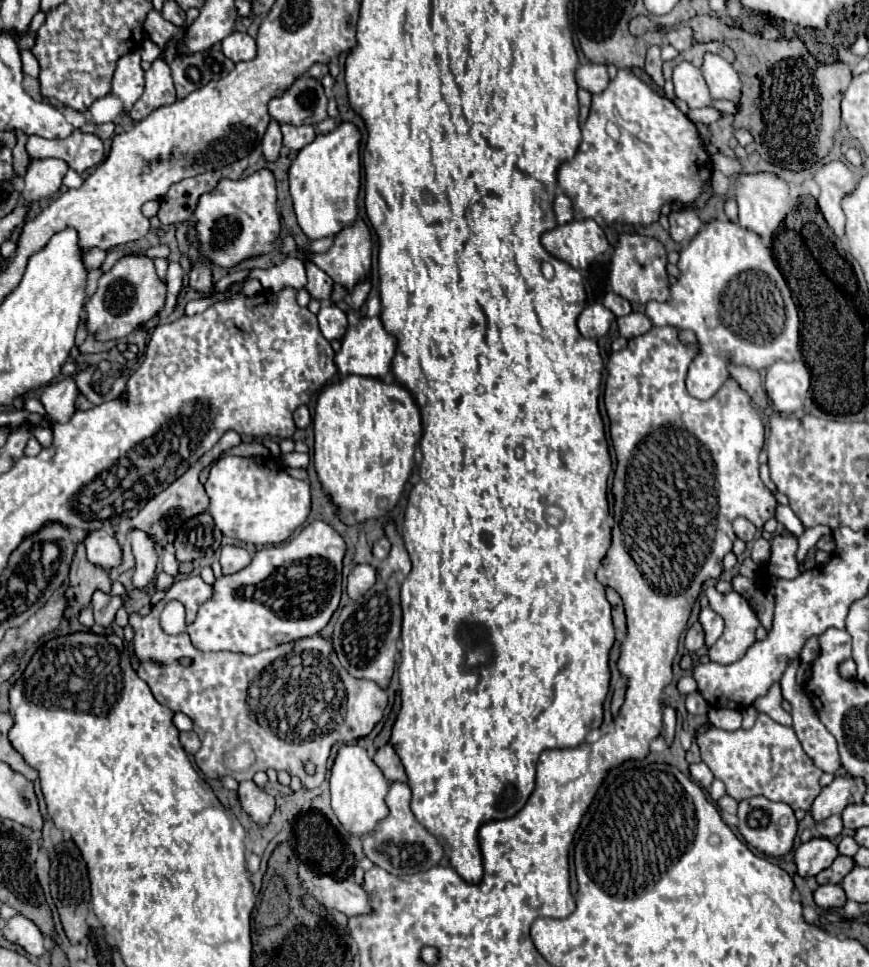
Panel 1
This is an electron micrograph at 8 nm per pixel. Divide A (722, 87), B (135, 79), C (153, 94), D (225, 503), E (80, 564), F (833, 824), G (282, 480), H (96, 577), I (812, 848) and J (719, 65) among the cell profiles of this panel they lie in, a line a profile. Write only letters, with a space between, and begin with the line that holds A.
A J
B
C
D G
E H
F
I

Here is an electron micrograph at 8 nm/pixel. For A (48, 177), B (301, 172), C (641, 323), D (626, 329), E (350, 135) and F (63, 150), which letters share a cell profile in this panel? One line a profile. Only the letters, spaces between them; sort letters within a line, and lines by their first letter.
A
B E
C D
F

